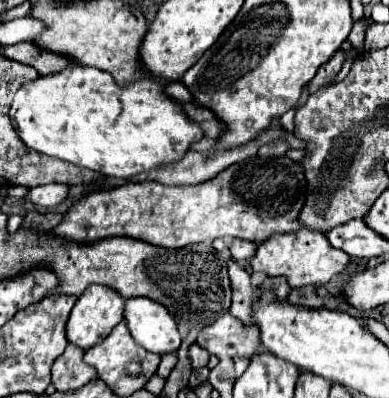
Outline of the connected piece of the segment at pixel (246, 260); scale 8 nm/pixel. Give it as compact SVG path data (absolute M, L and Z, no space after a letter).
M236 238L236 240L230 244L230 254L232 254L232 258L236 260L237 264L244 266L246 270L250 270L250 258L254 258L254 250L256 250L256 244L254 244L254 242L248 242L248 240Z

